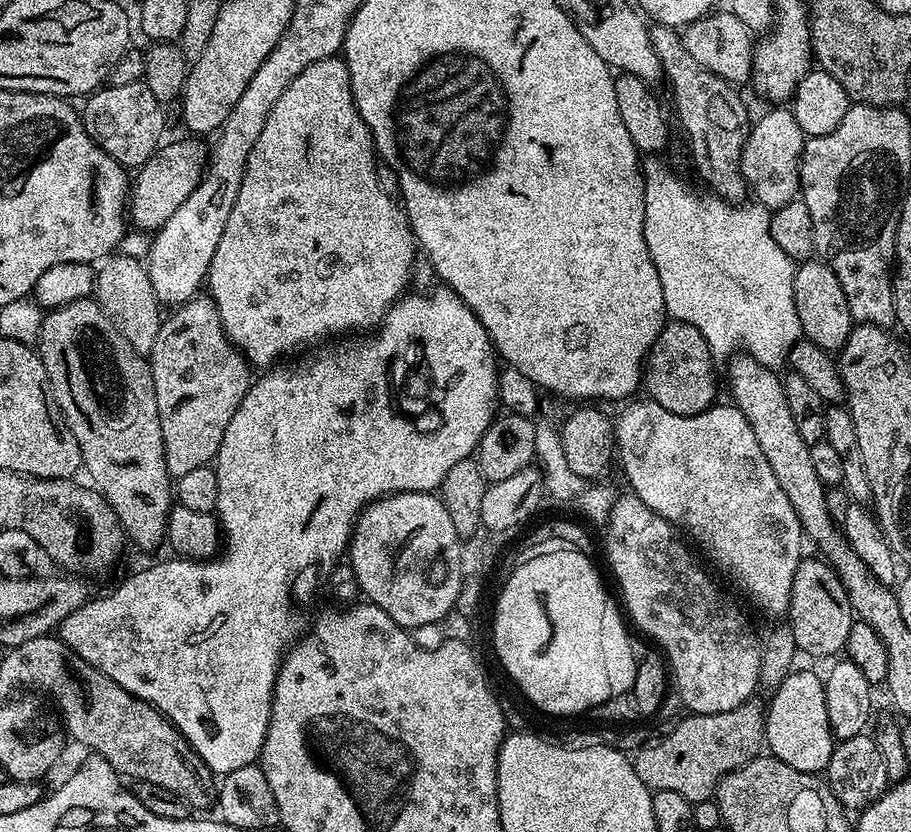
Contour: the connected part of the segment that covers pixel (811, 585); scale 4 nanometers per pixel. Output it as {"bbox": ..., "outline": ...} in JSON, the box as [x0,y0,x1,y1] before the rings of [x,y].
{"bbox":[786,559,854,656],"outline":[[[801,559],[800,564],[794,570],[794,582],[790,586],[790,602],[788,603],[788,611],[786,613],[787,623],[791,625],[794,642],[797,649],[801,653],[808,656],[832,656],[845,651],[848,643],[848,635],[850,634],[850,626],[854,622],[854,613],[852,603],[848,597],[848,592],[842,586],[842,582],[837,578],[835,572],[832,571],[830,565],[825,564],[823,559],[816,560]]]}

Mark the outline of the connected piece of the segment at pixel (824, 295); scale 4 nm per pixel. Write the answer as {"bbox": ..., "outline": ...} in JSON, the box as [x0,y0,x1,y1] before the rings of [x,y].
{"bbox":[794,258,854,353],"outline":[[[809,258],[797,267],[794,274],[794,306],[798,306],[798,322],[803,337],[822,350],[839,353],[846,338],[852,333],[854,321],[850,306],[846,306],[846,294],[842,294],[838,277],[823,260]]]}

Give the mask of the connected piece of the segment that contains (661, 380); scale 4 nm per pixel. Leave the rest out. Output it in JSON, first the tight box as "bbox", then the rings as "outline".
{"bbox":[642,320,717,416],"outline":[[[672,320],[665,323],[654,346],[648,351],[648,359],[644,361],[642,369],[642,384],[645,389],[648,387],[647,395],[656,400],[658,406],[666,406],[666,410],[670,410],[674,414],[693,416],[713,407],[714,401],[717,399],[717,397],[715,398],[716,372],[712,367],[714,367],[712,351],[706,338],[702,338],[702,334],[698,334],[698,330],[692,324],[681,320]]]}

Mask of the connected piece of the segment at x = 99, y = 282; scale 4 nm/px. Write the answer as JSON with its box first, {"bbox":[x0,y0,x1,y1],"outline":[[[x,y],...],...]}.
{"bbox":[94,256,162,357],"outline":[[[132,256],[109,257],[97,271],[94,280],[94,294],[100,304],[117,322],[120,331],[134,350],[143,357],[152,353],[154,342],[158,338],[158,330],[162,323],[162,305],[154,294],[153,283],[150,282],[147,265]]]}

